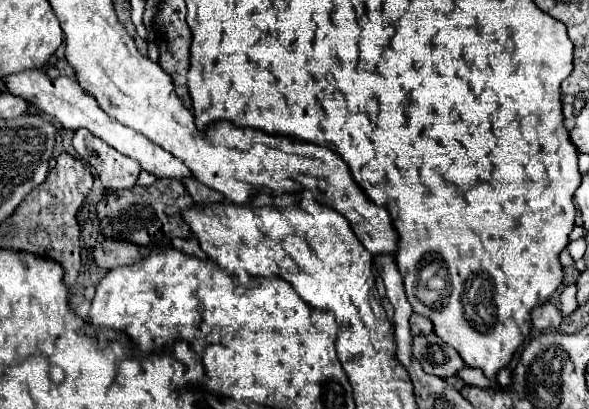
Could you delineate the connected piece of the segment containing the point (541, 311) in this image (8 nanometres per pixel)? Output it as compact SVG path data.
M546 301L542 305L538 305L534 311L532 311L532 325L538 329L538 331L548 331L548 329L554 329L562 323L562 315L560 311L554 307L554 303Z

